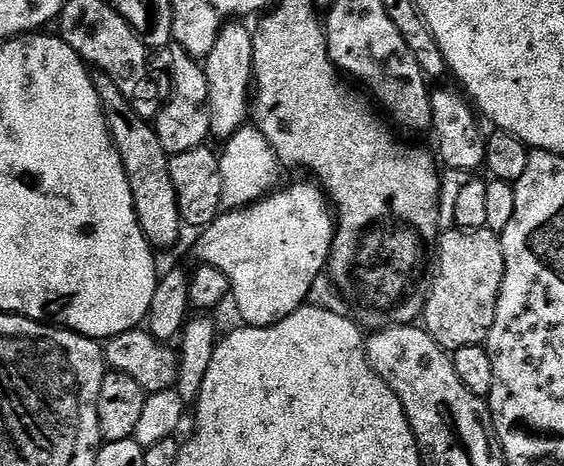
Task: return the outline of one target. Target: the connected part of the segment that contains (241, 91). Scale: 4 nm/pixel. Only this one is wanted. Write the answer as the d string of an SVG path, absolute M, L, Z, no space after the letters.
M238 20L222 27L212 52L204 60L207 78L207 100L210 115L211 139L233 138L247 125L252 114L252 79L254 76L254 36L251 27L241 26Z

